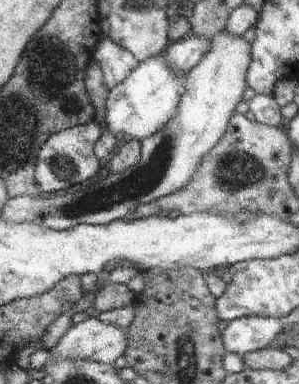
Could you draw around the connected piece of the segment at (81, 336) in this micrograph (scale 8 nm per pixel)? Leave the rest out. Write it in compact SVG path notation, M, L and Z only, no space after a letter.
M97 315L67 329L59 343L48 349L52 357L59 359L91 359L114 364L124 355L127 347L127 329L101 321Z

